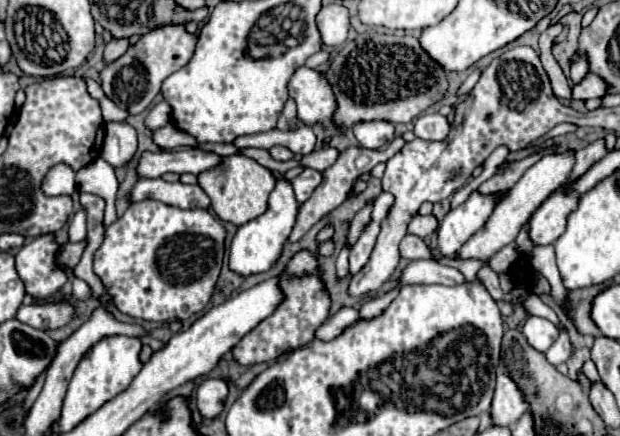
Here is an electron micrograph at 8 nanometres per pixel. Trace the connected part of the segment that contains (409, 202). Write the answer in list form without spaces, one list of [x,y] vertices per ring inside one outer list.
[[[513,47],[493,59],[471,95],[459,103],[451,133],[445,141],[415,139],[405,143],[405,147],[389,159],[383,175],[383,191],[395,195],[395,205],[381,223],[381,233],[367,265],[351,277],[349,295],[375,291],[393,275],[399,263],[399,241],[407,235],[407,225],[417,215],[421,203],[435,203],[453,195],[467,183],[473,169],[483,165],[499,145],[507,145],[511,151],[521,151],[559,123],[581,125],[581,113],[557,101],[539,55],[531,47]]]

